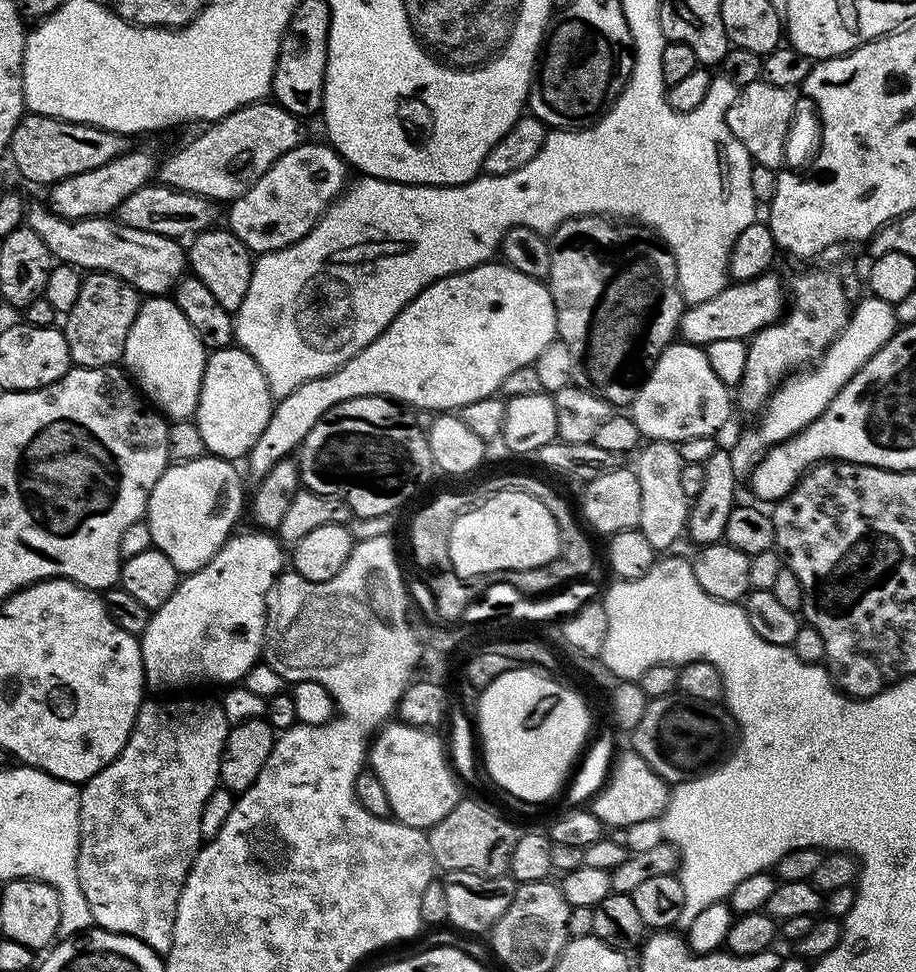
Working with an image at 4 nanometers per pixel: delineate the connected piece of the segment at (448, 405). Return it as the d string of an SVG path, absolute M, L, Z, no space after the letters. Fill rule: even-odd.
M485 262L465 272L456 272L453 276L447 276L430 286L426 286L426 290L419 292L392 319L390 326L386 326L386 330L382 330L382 334L378 334L378 338L374 338L374 342L370 342L370 346L366 346L361 352L354 354L354 358L350 358L345 364L338 366L338 370L334 370L322 378L314 378L310 382L302 382L302 386L298 386L290 394L279 397L275 401L270 422L266 422L266 430L262 430L262 438L258 438L258 442L254 442L254 446L248 451L246 457L248 468L253 472L253 477L259 478L269 472L279 460L289 459L299 449L300 444L306 438L306 434L310 434L310 430L314 430L316 423L334 406L338 406L342 402L350 402L350 398L358 398L359 396L386 396L389 400L395 400L404 406L413 404L416 408L459 410L462 406L466 406L466 402L478 402L478 398L497 395L501 391L503 382L510 374L513 374L514 370L533 364L538 358L538 354L542 354L542 350L546 350L546 346L550 346L550 342L554 339L557 339L556 311L554 310L552 295L545 281L530 278L526 274L519 272L517 268L512 268L503 262Z

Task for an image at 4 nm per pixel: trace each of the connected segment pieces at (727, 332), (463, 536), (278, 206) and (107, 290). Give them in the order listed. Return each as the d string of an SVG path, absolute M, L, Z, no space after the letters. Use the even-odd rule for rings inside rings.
M769 270L753 280L729 283L718 294L714 294L714 298L706 298L700 304L685 307L680 319L679 339L701 346L718 342L721 338L747 341L756 332L775 324L786 311L786 284L774 272Z
M496 490L489 500L475 504L457 515L448 535L448 562L457 577L518 574L527 568L543 568L561 555L560 528L538 498L525 492Z
M302 142L294 150L282 154L282 158L278 158L274 166L270 166L270 170L266 170L266 174L262 174L262 178L258 178L258 182L254 182L250 190L246 190L246 194L242 194L227 205L226 227L234 234L234 238L238 238L238 242L242 242L242 246L246 246L254 254L277 252L310 234L310 230L324 217L326 209L340 197L349 180L350 169L341 156L332 149L331 144Z
M89 272L81 279L78 299L63 317L62 331L70 358L77 368L110 368L124 359L130 326L138 318L142 296L134 286L109 272Z

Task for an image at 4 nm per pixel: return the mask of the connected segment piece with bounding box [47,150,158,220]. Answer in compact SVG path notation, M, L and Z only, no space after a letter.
M133 150L114 158L114 162L106 162L106 166L98 166L98 170L86 170L86 174L74 174L70 178L62 178L51 185L47 203L53 212L57 212L67 220L81 220L91 216L108 216L115 213L134 190L149 183L157 175L158 160L148 152Z

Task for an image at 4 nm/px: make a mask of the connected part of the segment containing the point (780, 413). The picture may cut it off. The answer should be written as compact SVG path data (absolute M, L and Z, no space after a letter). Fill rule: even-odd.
M869 295L867 299L861 304L859 301L853 307L851 320L842 330L842 334L838 334L834 343L816 361L814 370L800 370L789 375L769 396L767 404L762 409L762 415L759 417L761 418L760 429L757 432L742 433L737 438L736 445L731 445L732 461L741 473L751 473L756 461L760 459L765 450L790 439L810 422L814 422L814 418L818 418L822 410L830 406L838 390L846 386L848 379L898 331L895 307L882 302L877 296Z

